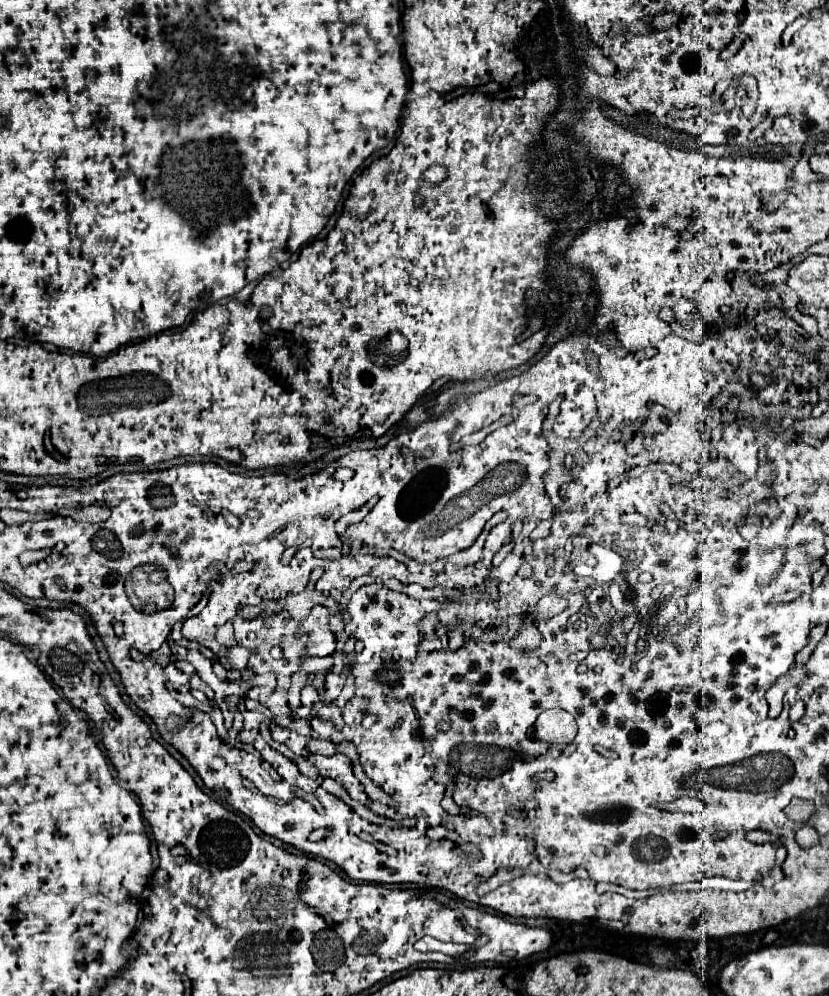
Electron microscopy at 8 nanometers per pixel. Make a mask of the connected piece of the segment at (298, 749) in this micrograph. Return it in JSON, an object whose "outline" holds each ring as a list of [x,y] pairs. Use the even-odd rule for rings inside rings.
{"outline":[[[288,728],[283,729],[285,729],[285,739],[287,739],[283,744],[286,744],[294,754],[308,758],[309,753],[306,749],[307,742],[311,738],[318,738],[318,732],[312,729],[310,735],[303,736]]]}

